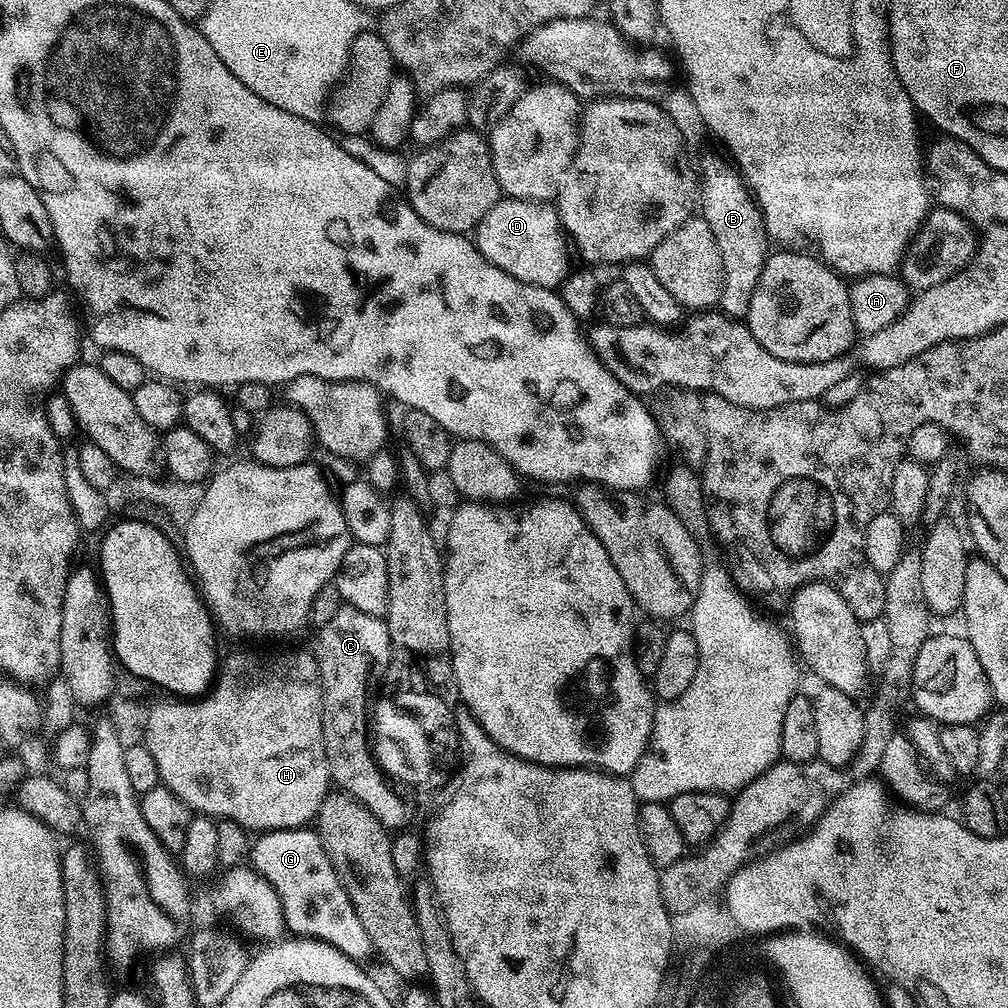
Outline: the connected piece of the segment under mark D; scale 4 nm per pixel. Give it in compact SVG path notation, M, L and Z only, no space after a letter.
M502 198L490 206L486 218L478 222L474 243L498 270L506 270L506 274L518 278L518 282L556 290L570 274L570 241L560 223L559 212L548 202Z

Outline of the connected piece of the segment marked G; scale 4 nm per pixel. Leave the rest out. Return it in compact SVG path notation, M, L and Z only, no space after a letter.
M305 826L259 833L250 844L250 867L276 892L280 899L283 927L287 931L289 928L292 931L289 933L293 937L321 940L357 962L364 962L368 955L370 957L373 955L374 949L370 942L370 934L366 934L362 921L358 918L358 910L354 910L354 906L350 902L350 894L346 894L346 890L342 886L342 882L322 846L319 832Z

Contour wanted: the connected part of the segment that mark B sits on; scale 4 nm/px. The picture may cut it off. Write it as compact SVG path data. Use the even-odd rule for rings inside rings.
M708 156L704 160L702 195L698 204L704 207L702 219L710 226L714 242L718 242L718 254L722 254L719 311L729 318L747 317L754 286L758 286L758 274L762 274L762 266L770 255L770 237L764 216L743 177L726 160L724 162L716 156Z

